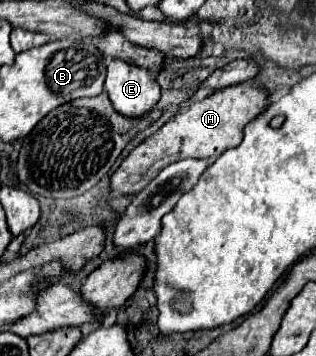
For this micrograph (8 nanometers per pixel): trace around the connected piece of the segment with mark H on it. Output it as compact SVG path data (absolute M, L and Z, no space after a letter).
M254 83L230 85L188 105L186 111L164 123L154 135L140 143L110 177L110 193L134 195L142 191L166 165L180 159L216 159L242 141L242 129L268 105L266 93Z

